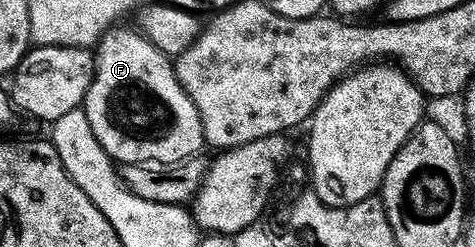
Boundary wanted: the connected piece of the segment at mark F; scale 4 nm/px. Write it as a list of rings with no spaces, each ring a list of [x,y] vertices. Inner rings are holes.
[[[111,26],[102,36],[97,44],[97,51],[94,53],[95,58],[95,77],[87,91],[87,97],[84,98],[81,105],[83,112],[89,118],[89,126],[93,126],[93,134],[97,134],[97,142],[101,142],[103,149],[111,155],[112,160],[119,164],[152,164],[153,162],[177,162],[177,158],[189,158],[196,155],[200,151],[199,147],[204,147],[205,137],[203,127],[201,126],[201,118],[197,114],[197,106],[193,106],[193,102],[189,98],[189,94],[185,94],[185,90],[181,86],[181,82],[177,82],[177,74],[172,57],[167,56],[161,50],[157,50],[157,46],[153,46],[153,42],[149,42],[143,37],[142,32],[131,28],[119,28],[120,26]]]

